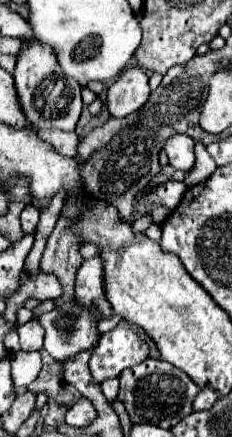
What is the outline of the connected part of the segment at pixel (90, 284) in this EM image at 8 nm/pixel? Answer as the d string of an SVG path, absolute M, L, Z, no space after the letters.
M89 258L83 260L81 268L77 268L77 282L75 282L75 296L89 304L97 304L97 312L105 312L101 320L107 320L113 316L113 310L109 308L109 300L105 300L103 292L103 268L101 268L101 258Z

